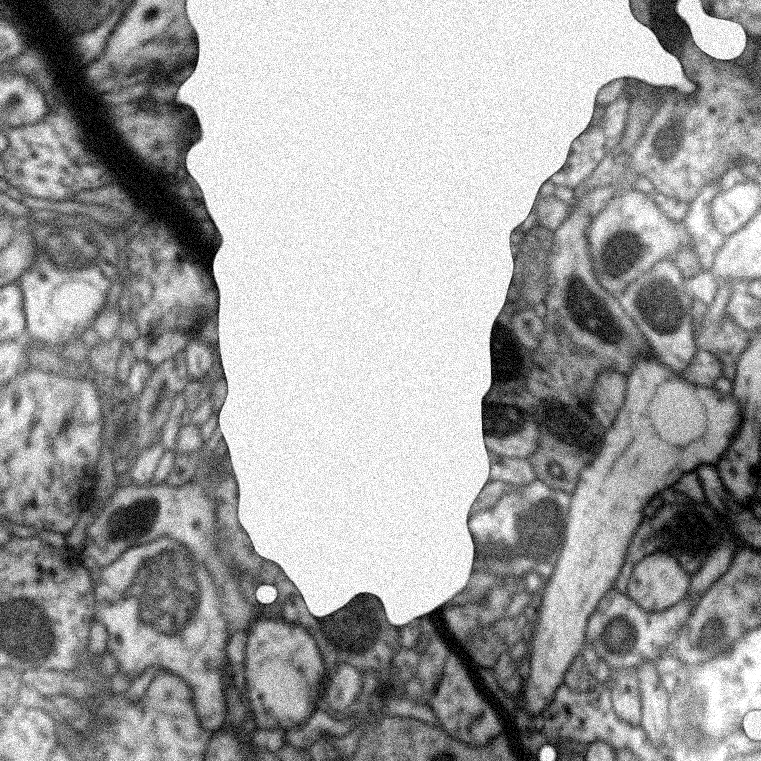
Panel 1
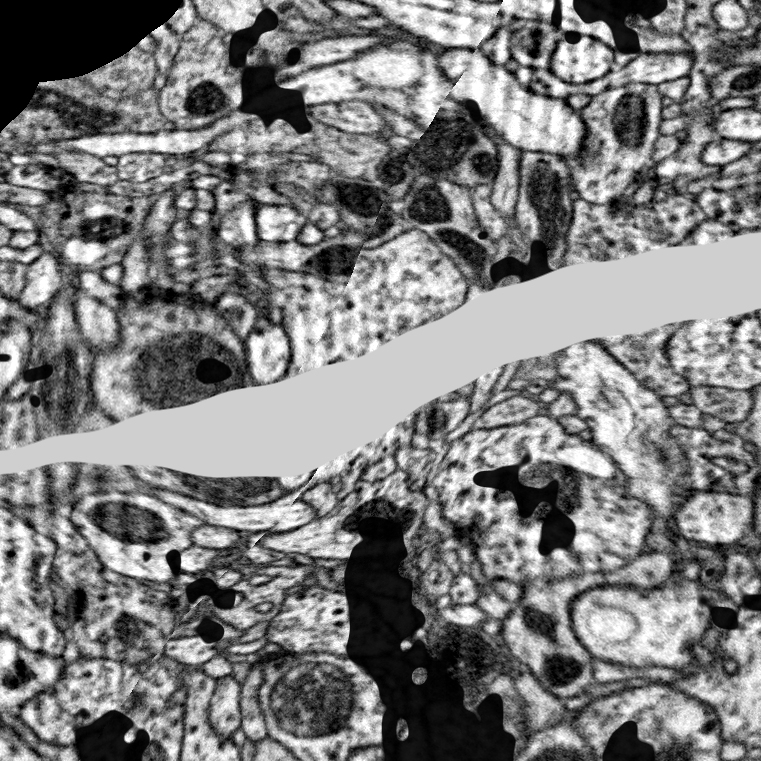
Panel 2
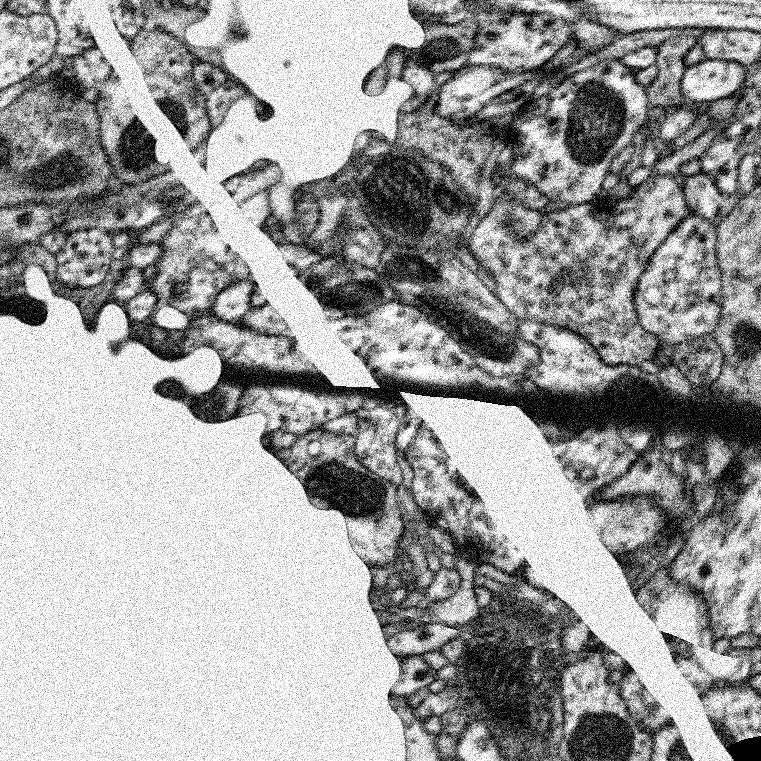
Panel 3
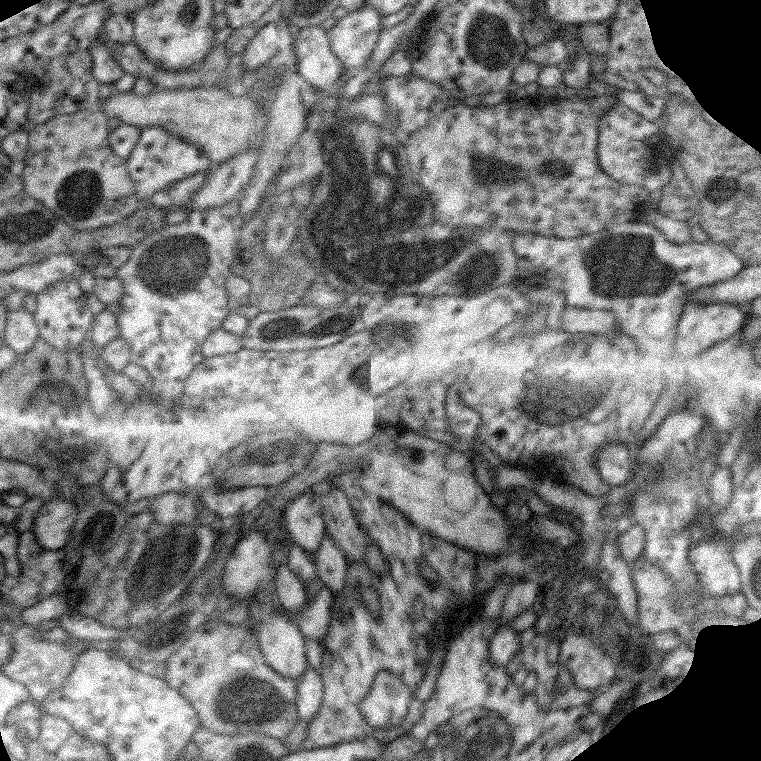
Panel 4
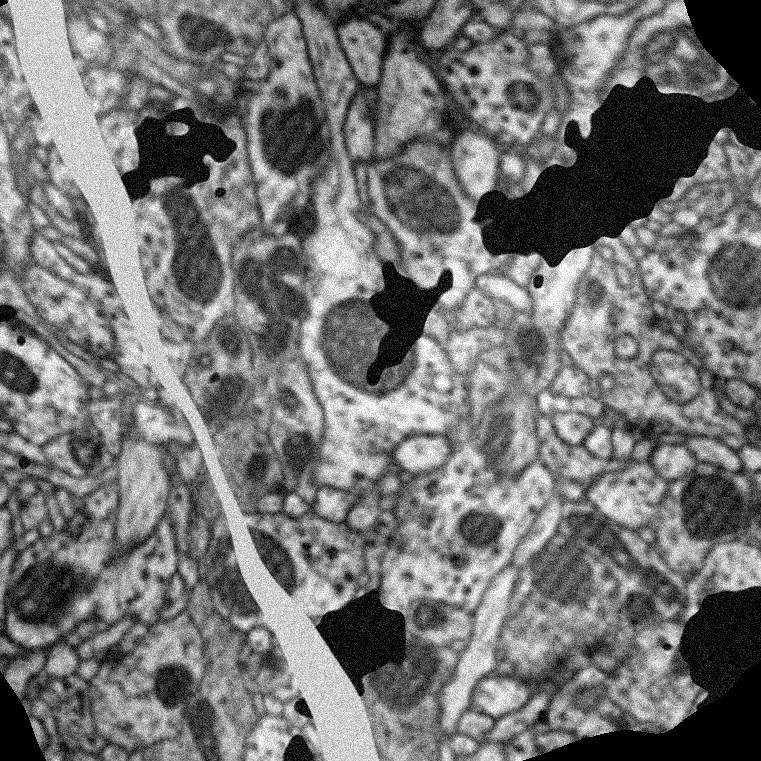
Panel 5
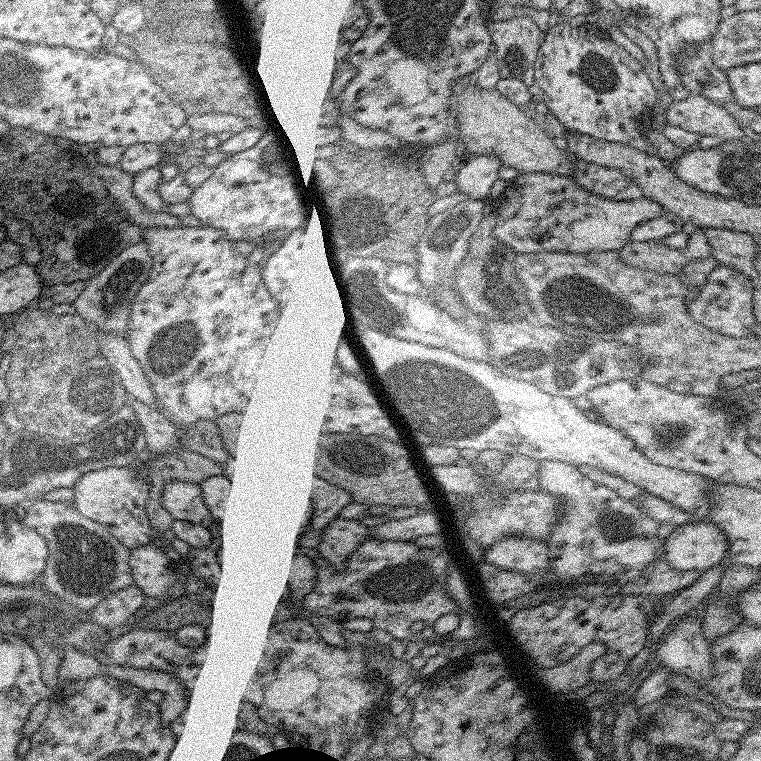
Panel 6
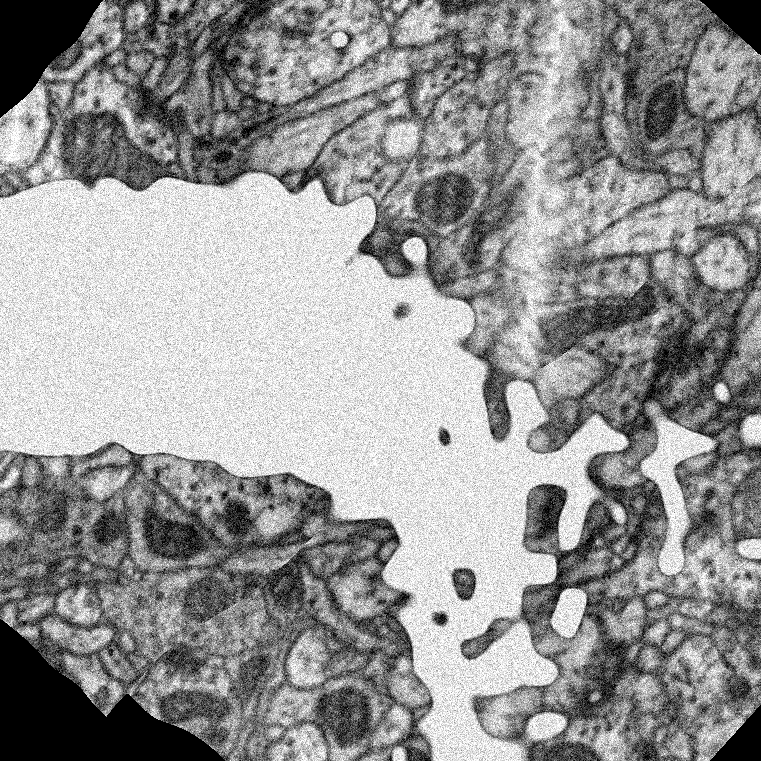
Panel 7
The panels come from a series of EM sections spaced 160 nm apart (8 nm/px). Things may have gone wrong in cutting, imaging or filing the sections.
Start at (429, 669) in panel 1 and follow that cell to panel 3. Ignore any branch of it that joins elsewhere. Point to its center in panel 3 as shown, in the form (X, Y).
(700, 362)

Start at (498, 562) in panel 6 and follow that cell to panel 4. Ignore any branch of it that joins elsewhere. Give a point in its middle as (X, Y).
(616, 467)

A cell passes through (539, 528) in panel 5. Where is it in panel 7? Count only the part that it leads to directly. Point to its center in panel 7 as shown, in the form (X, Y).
(324, 560)

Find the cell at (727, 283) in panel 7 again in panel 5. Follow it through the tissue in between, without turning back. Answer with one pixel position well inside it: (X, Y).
(361, 43)

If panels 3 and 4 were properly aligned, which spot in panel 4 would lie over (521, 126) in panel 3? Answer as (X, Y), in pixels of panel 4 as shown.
(417, 48)

